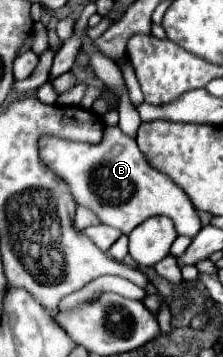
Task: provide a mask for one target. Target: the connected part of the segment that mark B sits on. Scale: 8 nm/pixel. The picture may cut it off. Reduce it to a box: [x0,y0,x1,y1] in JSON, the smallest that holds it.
[39,126,203,238]

